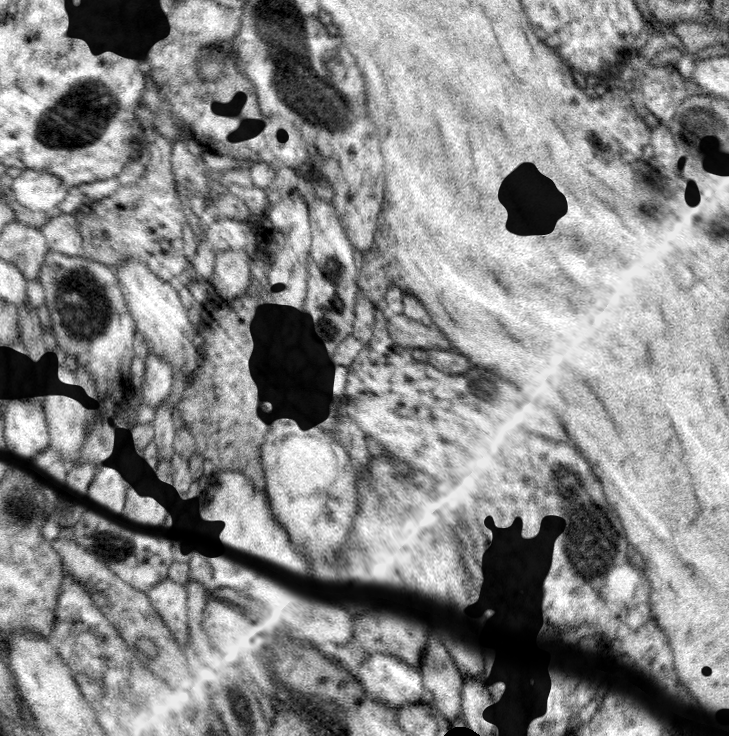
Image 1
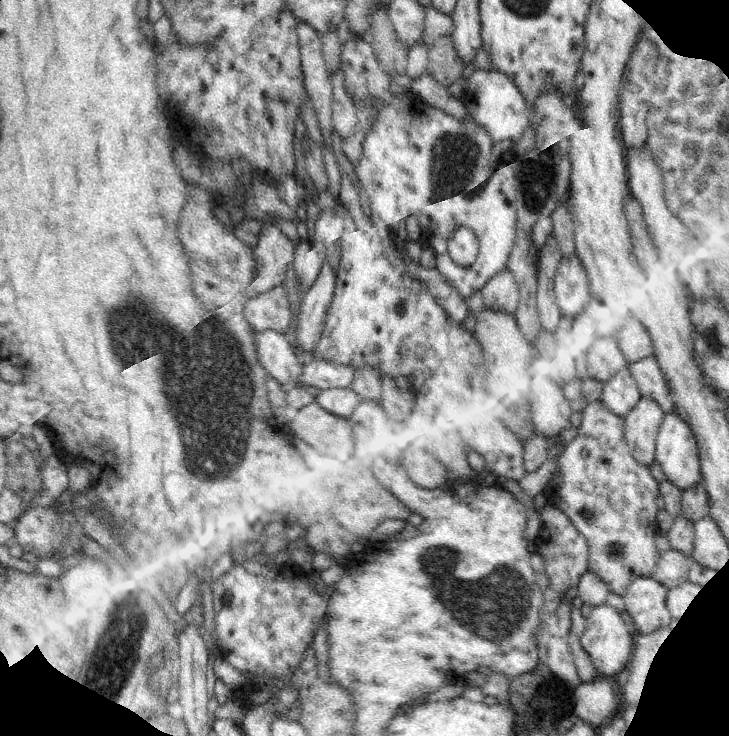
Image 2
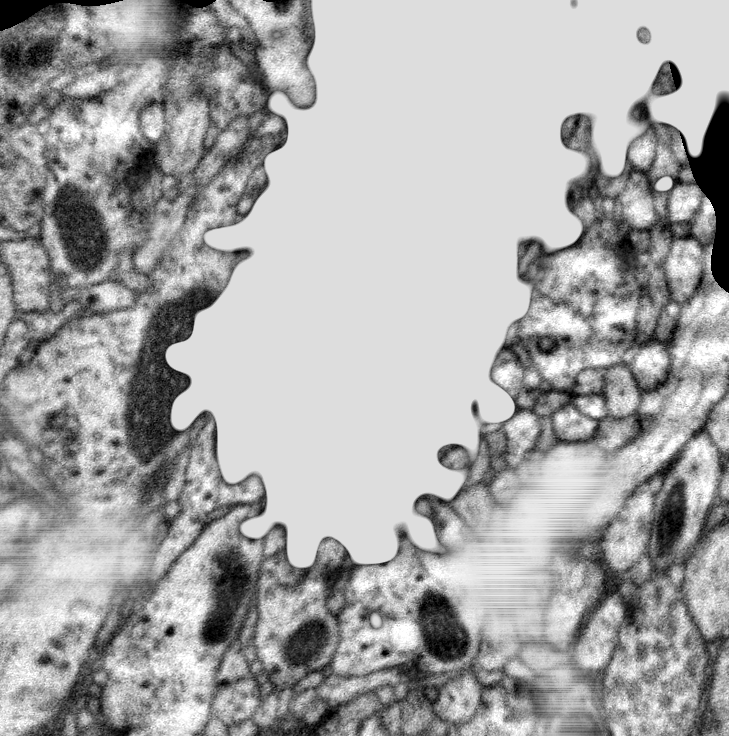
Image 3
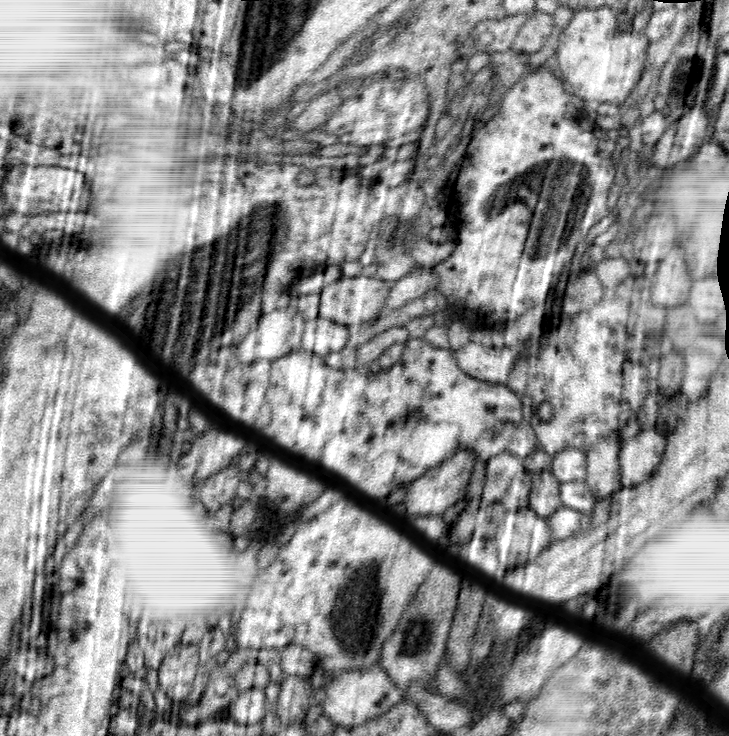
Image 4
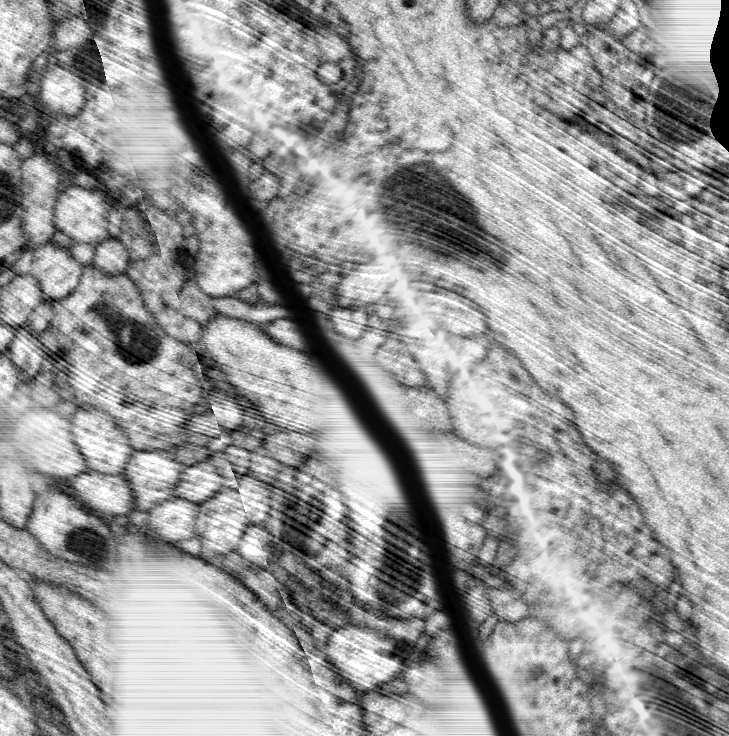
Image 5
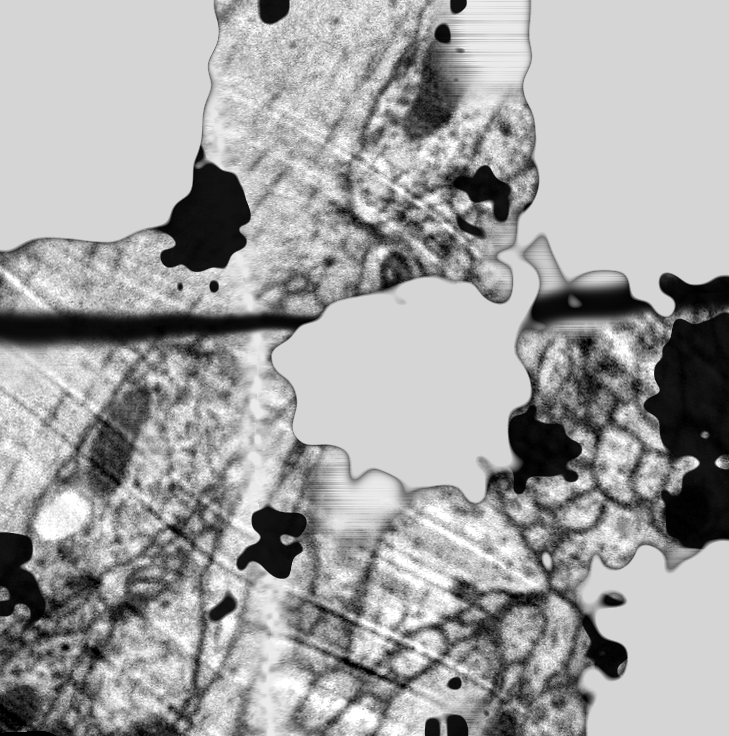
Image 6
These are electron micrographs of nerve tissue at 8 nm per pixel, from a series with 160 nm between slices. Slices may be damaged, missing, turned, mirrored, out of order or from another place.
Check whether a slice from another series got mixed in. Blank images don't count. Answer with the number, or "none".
none

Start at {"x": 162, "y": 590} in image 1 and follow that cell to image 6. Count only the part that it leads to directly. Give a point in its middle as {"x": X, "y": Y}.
{"x": 551, "y": 652}

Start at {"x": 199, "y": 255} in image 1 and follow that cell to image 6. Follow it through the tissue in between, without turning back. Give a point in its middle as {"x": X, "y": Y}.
{"x": 484, "y": 278}

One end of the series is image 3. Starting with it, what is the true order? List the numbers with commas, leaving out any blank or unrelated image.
3, 4, 2, 5, 6, 1

